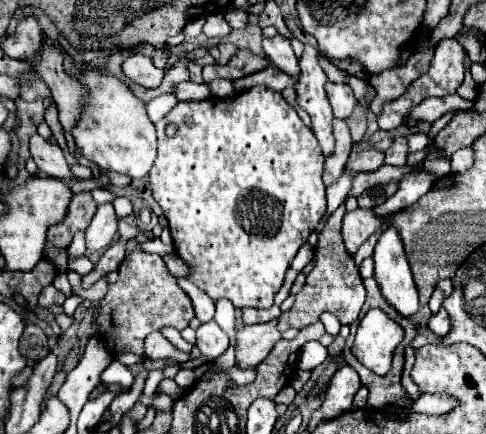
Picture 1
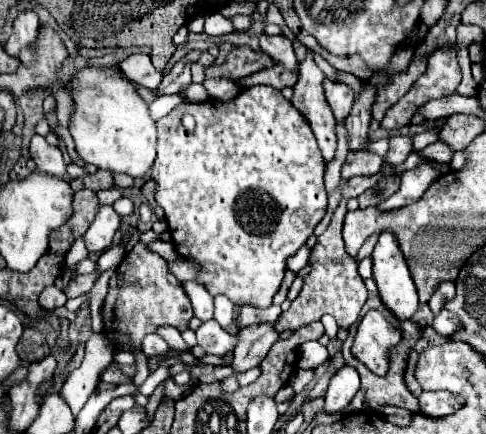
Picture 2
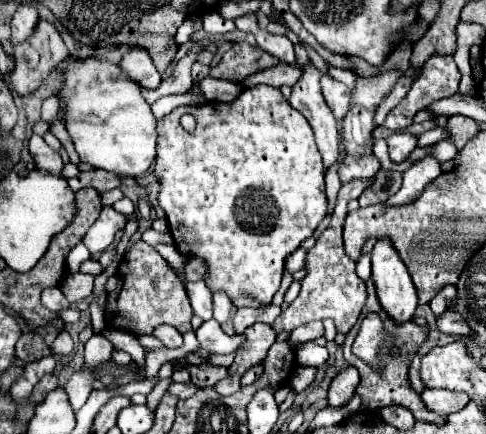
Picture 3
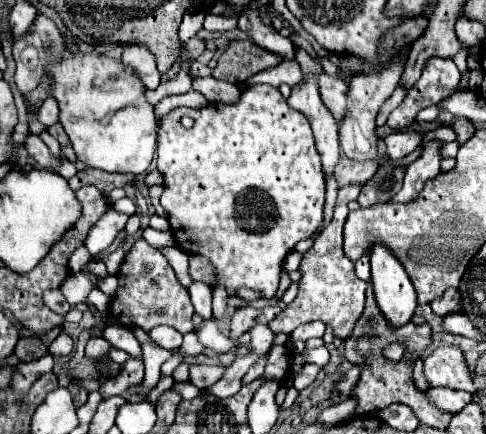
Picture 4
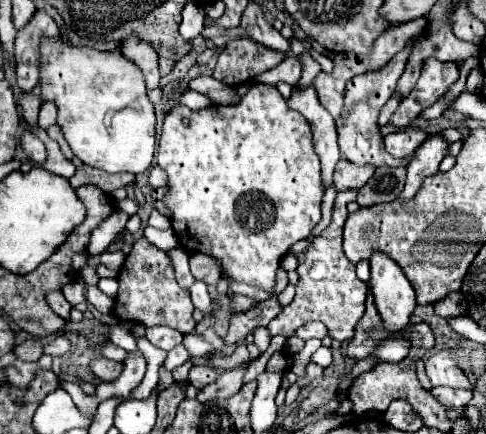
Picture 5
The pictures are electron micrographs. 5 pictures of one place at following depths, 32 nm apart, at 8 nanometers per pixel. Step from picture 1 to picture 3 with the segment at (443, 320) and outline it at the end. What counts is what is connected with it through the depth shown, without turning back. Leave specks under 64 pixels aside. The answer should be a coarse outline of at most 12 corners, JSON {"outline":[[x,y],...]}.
{"outline":[[446,310],[436,318],[436,328],[442,334],[468,332],[468,326]]}

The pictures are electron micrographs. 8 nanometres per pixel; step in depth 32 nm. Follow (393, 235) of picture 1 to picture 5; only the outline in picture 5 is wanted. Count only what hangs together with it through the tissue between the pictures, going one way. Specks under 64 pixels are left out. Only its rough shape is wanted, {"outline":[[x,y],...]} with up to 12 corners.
{"outline":[[384,252],[370,258],[370,288],[384,330],[410,322],[416,294],[404,270]]}

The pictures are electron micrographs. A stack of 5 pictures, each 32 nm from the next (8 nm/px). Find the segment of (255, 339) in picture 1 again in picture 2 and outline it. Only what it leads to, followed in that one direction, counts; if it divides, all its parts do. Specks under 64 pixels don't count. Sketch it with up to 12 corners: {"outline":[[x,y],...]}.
{"outline":[[274,324],[240,328],[234,348],[238,372],[258,366],[274,342]]}

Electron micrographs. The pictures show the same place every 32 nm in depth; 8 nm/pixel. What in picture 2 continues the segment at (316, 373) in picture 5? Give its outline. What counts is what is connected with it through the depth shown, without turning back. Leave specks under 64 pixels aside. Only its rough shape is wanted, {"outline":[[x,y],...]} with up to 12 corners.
{"outline":[[298,368],[290,379],[295,393],[300,393],[313,379],[314,370]]}

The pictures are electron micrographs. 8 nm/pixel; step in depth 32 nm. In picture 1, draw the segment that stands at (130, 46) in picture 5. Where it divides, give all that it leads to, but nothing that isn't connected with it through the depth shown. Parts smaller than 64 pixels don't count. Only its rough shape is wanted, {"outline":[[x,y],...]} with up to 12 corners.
{"outline":[[130,56],[122,70],[144,88],[160,86],[166,70],[148,56]]}

